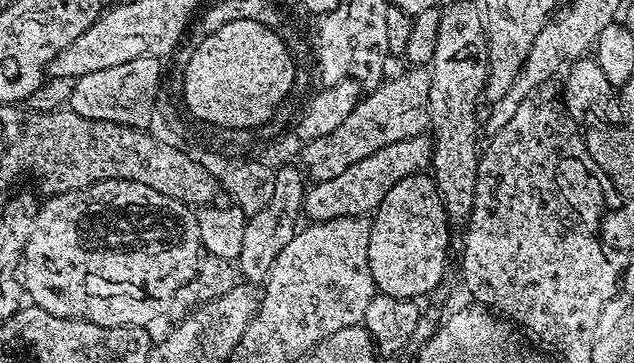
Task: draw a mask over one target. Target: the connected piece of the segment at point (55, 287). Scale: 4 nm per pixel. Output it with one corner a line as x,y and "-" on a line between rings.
98,181
84,189
48,196
46,200
40,204
37,219
33,219
33,231
30,232
29,241
23,251
21,280
30,304
49,311
49,315
97,323
101,327
125,327
126,325
147,327
150,326
150,321
157,320
159,316
162,318
166,314
170,301
185,289
198,271
201,258
199,219
196,210
184,201
169,199
169,195
161,195
161,191
153,191
153,187
145,187
145,183
132,181

